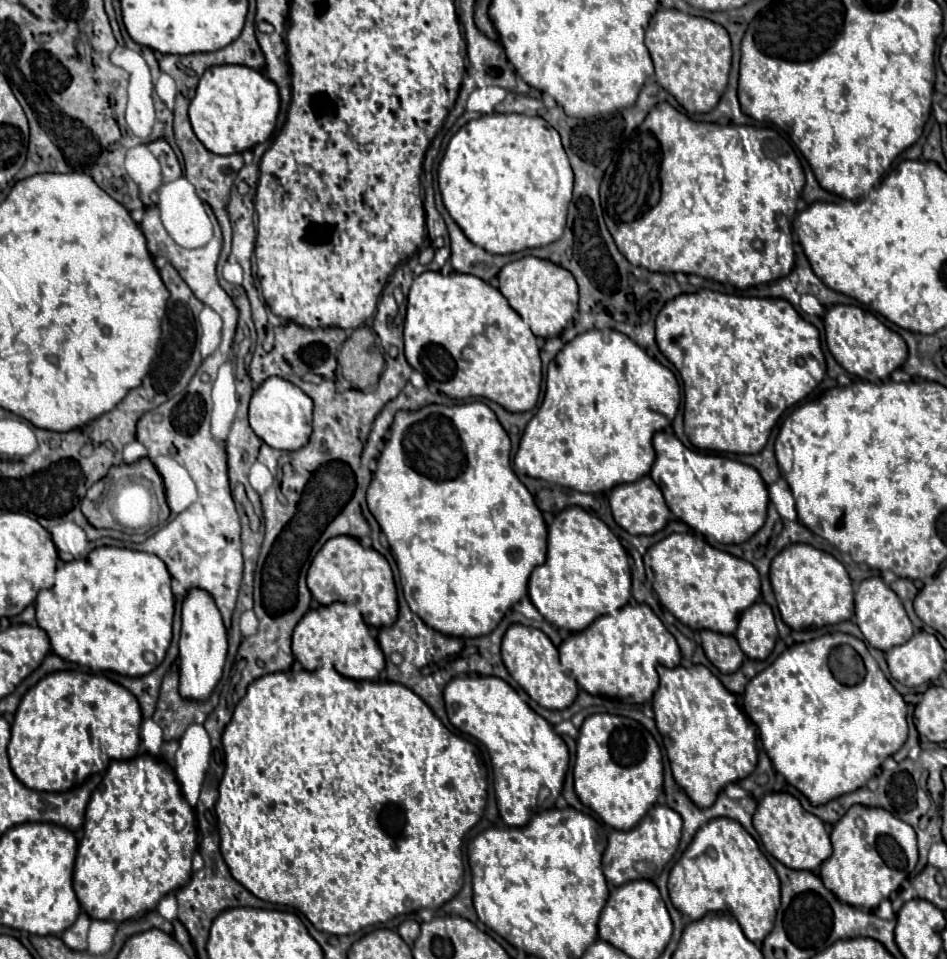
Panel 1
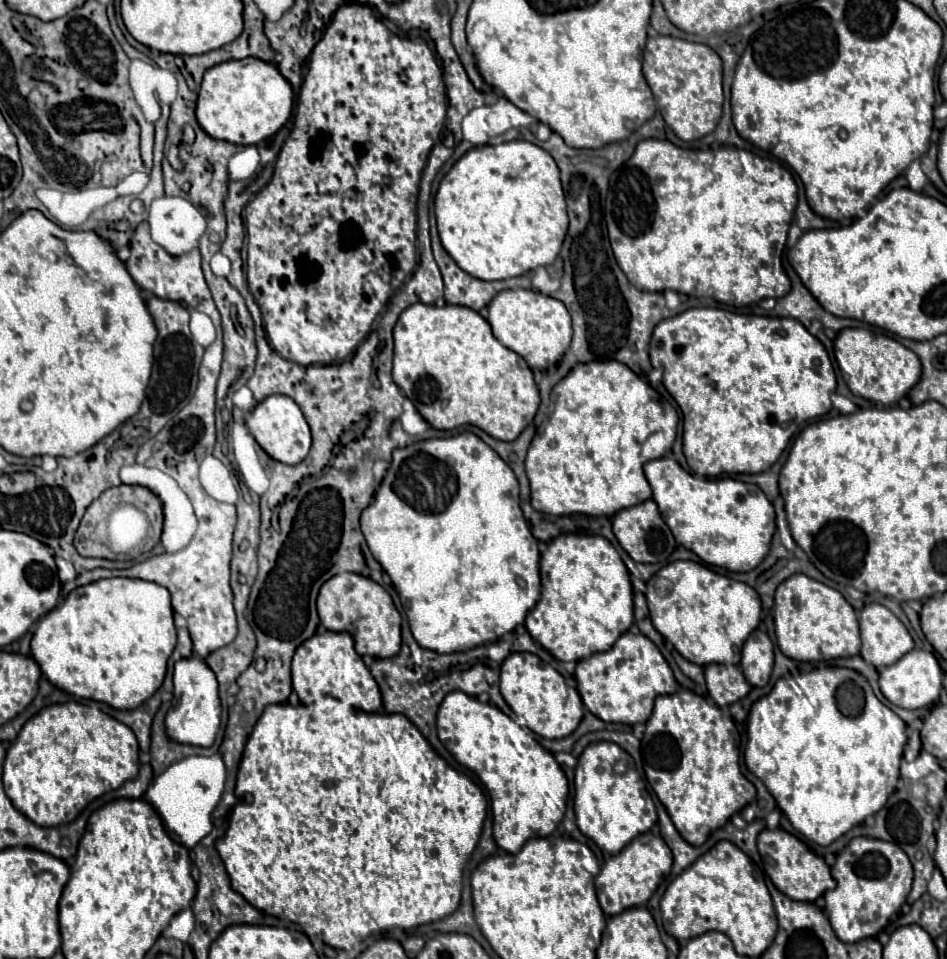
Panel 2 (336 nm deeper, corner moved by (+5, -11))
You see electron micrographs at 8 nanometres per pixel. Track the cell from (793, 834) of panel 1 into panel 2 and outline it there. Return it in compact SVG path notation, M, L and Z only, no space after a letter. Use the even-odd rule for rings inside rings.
M764 829L758 835L758 851L762 855L764 871L772 879L776 889L780 889L786 897L790 897L794 901L808 901L808 903L812 903L824 891L830 891L830 889L836 887L836 883L832 881L830 867L826 865L826 861L822 857L818 857L816 853L812 853L798 837L790 835L784 829L776 829L776 831Z

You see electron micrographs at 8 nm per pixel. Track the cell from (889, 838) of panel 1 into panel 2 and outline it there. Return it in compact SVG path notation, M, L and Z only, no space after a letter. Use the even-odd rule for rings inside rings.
M856 837L838 855L832 867L832 877L836 889L824 893L826 915L840 941L856 943L866 937L876 937L890 917L900 913L912 887L912 865L898 845L870 837Z

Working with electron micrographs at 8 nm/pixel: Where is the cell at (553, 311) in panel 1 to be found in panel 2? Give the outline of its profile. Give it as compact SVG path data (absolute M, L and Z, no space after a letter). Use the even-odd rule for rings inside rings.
M518 289L498 293L488 307L488 323L494 337L514 353L518 353L532 369L546 369L558 363L572 341L572 321L570 313L562 301L546 297L542 293Z

